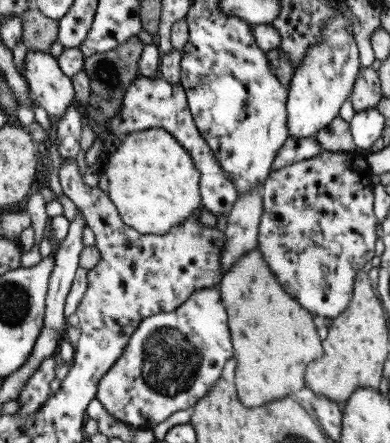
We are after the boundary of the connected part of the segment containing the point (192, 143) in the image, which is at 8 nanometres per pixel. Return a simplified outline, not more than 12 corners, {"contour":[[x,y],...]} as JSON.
{"contour":[[160,76],[127,87],[108,133],[160,127],[200,170],[201,204],[228,215],[239,193],[204,141],[185,89]]}

